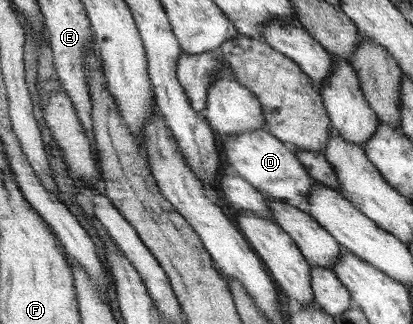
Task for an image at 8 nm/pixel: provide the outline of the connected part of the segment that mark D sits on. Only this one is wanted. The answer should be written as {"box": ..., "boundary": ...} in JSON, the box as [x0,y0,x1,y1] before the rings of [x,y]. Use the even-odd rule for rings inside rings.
{"box":[223,128,318,212],"boundary":[[[267,128],[231,135],[226,143],[223,142],[223,147],[229,167],[256,186],[267,198],[288,202],[309,212],[310,192],[318,180],[311,176],[293,147],[279,140]]]}

